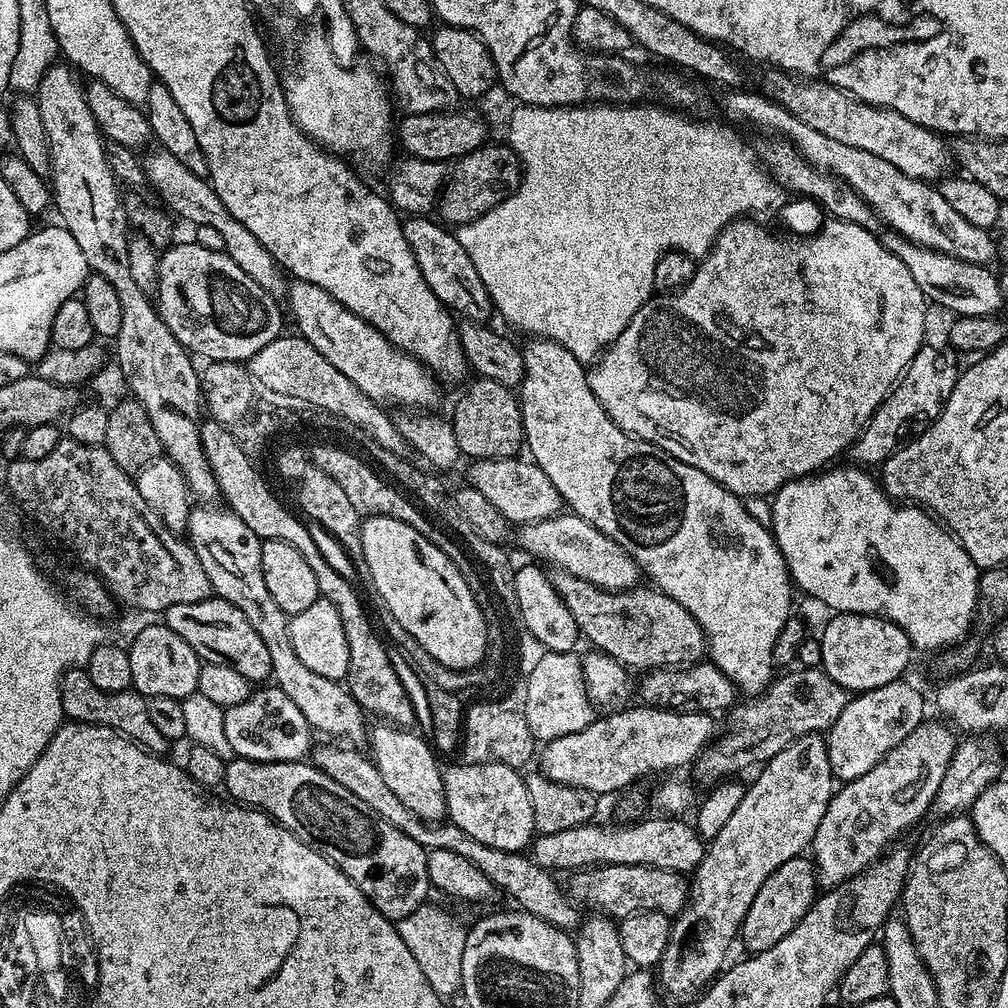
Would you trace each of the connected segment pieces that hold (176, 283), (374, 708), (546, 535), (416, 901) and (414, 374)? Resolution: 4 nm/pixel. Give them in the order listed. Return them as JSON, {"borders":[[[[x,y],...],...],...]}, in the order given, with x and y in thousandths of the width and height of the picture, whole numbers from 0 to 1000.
{"borders":[[[[175,240],[162,247],[153,301],[169,331],[173,331],[173,335],[177,335],[177,339],[182,345],[187,346],[188,350],[195,354],[203,353],[203,358],[206,359],[246,359],[250,353],[279,332],[281,325],[278,324],[281,323],[282,317],[284,321],[283,311],[280,306],[278,311],[278,306],[274,303],[277,302],[275,295],[256,284],[256,280],[252,280],[252,276],[248,276],[248,272],[244,272],[244,268],[240,268],[240,264],[232,260],[232,256],[228,256],[223,249],[204,248],[204,244],[193,240]]],[[[211,415],[203,416],[198,422],[198,438],[220,496],[222,492],[221,499],[232,511],[240,514],[240,518],[244,518],[244,522],[248,522],[248,526],[252,526],[252,530],[256,530],[259,537],[279,536],[292,542],[292,546],[296,546],[296,550],[304,554],[308,565],[312,565],[312,573],[315,577],[318,592],[331,597],[331,601],[335,601],[335,613],[339,613],[339,625],[343,625],[343,637],[347,641],[347,661],[343,672],[343,682],[349,688],[349,691],[356,696],[362,707],[369,709],[370,706],[371,709],[377,710],[373,712],[378,715],[408,723],[414,717],[414,712],[411,700],[407,696],[407,688],[403,688],[403,681],[399,681],[401,671],[399,667],[391,665],[389,647],[381,644],[381,639],[377,636],[378,628],[370,612],[365,612],[365,607],[361,604],[356,589],[353,588],[354,580],[349,580],[321,553],[316,538],[310,533],[309,526],[305,524],[307,521],[293,507],[290,509],[266,485],[265,478],[258,473],[257,466],[253,464],[252,456],[242,449],[241,442],[235,438],[227,425]]],[[[570,510],[547,512],[538,518],[517,520],[514,528],[517,542],[528,551],[525,553],[548,563],[562,565],[589,581],[606,587],[618,587],[636,578],[637,566],[631,555],[620,544],[613,542],[609,534],[597,530],[576,512]]],[[[233,751],[222,759],[223,786],[233,797],[244,802],[257,802],[270,813],[276,814],[284,823],[288,823],[300,836],[315,843],[329,857],[346,869],[351,876],[369,894],[371,900],[384,913],[390,915],[410,907],[426,892],[427,878],[425,875],[425,845],[411,831],[403,831],[399,823],[387,819],[383,812],[371,808],[363,796],[359,796],[352,788],[347,788],[343,780],[331,776],[319,768],[309,756],[293,754],[292,756],[252,756],[248,752]]],[[[291,277],[284,286],[285,298],[287,306],[285,309],[288,311],[289,320],[290,317],[294,320],[293,328],[309,343],[312,343],[312,346],[315,347],[328,363],[347,375],[347,378],[359,387],[359,391],[365,392],[367,396],[376,398],[381,403],[393,401],[389,403],[412,403],[417,407],[432,406],[431,403],[436,399],[437,388],[438,388],[433,374],[407,350],[392,345],[367,319],[363,319],[359,315],[355,315],[355,312],[343,308],[343,304],[339,304],[339,300],[335,300],[327,292],[323,292],[323,288],[319,288],[319,284],[312,284],[312,280]]]]}

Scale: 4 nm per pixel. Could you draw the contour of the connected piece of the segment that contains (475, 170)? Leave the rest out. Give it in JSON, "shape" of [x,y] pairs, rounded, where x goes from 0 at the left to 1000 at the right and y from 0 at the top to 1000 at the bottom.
{"shape":[[[500,141],[488,142],[481,142],[479,147],[470,149],[451,160],[452,168],[449,171],[447,168],[435,199],[435,211],[437,210],[438,214],[436,217],[441,223],[455,224],[470,220],[478,216],[478,212],[490,208],[490,204],[502,200],[502,196],[506,196],[514,188],[518,164],[511,149]]]}

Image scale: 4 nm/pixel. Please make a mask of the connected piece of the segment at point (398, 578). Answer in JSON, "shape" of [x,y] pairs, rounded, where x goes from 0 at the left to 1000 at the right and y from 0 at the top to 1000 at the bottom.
{"shape":[[[364,513],[357,521],[357,532],[362,561],[371,573],[372,590],[377,590],[376,598],[386,602],[387,609],[391,609],[416,641],[438,661],[457,665],[477,662],[481,658],[479,655],[485,650],[483,619],[454,562],[431,538],[424,536],[410,522],[395,514]]]}

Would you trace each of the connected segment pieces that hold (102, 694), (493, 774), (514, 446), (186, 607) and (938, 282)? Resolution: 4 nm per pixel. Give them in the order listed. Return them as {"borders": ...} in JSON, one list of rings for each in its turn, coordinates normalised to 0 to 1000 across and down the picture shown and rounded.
{"borders":[[[[76,661],[68,663],[60,672],[60,691],[62,692],[62,704],[68,715],[105,720],[109,724],[120,726],[129,734],[134,734],[140,742],[145,742],[148,746],[163,748],[166,747],[166,742],[169,742],[168,734],[161,732],[161,727],[151,719],[146,693],[134,685],[126,687],[97,685],[97,681],[89,677],[86,666]]],[[[453,758],[453,762],[440,766],[443,813],[482,839],[507,845],[523,842],[530,832],[532,820],[530,804],[526,804],[526,788],[522,788],[520,779],[521,771],[501,758]]],[[[479,375],[469,376],[469,381],[456,393],[452,406],[446,410],[450,435],[454,435],[457,449],[465,457],[493,456],[494,454],[515,453],[521,443],[520,416],[516,410],[513,390]]],[[[207,593],[200,597],[185,597],[181,601],[169,601],[161,608],[166,619],[177,633],[188,637],[190,644],[198,650],[199,656],[208,659],[227,659],[240,673],[248,677],[262,677],[269,672],[268,649],[260,633],[252,626],[252,621],[244,617],[244,609],[228,597],[217,593]]],[[[884,228],[874,229],[872,236],[879,248],[886,250],[899,264],[899,268],[903,268],[907,280],[911,280],[911,288],[915,288],[915,292],[926,303],[934,302],[948,313],[987,313],[993,309],[992,305],[997,305],[992,279],[989,271],[983,270],[983,265],[954,260],[942,252],[916,246]]]]}

